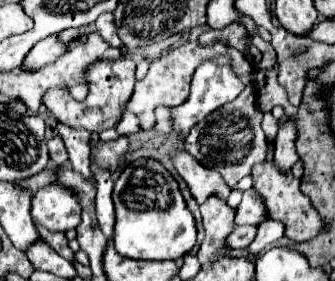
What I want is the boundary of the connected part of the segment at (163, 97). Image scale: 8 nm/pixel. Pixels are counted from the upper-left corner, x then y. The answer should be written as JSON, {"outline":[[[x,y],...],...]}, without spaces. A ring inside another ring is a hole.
{"outline":[[[186,42],[186,44],[178,46],[178,48],[174,48],[168,56],[158,58],[158,60],[150,66],[148,74],[146,74],[142,80],[136,82],[134,94],[132,94],[132,98],[128,100],[126,110],[138,116],[138,122],[140,122],[140,128],[142,128],[142,130],[148,130],[148,112],[154,110],[154,108],[160,106],[160,104],[164,104],[164,106],[178,106],[178,104],[182,104],[182,102],[188,98],[188,94],[190,94],[192,74],[196,72],[196,68],[198,68],[202,62],[206,62],[206,60],[216,60],[216,58],[220,58],[220,56],[230,56],[230,60],[232,60],[232,70],[234,70],[234,72],[254,72],[252,62],[248,62],[248,58],[246,58],[240,50],[236,50],[236,48],[232,48],[232,46],[214,44],[214,46],[202,48],[202,46],[198,46],[196,42]]]}

